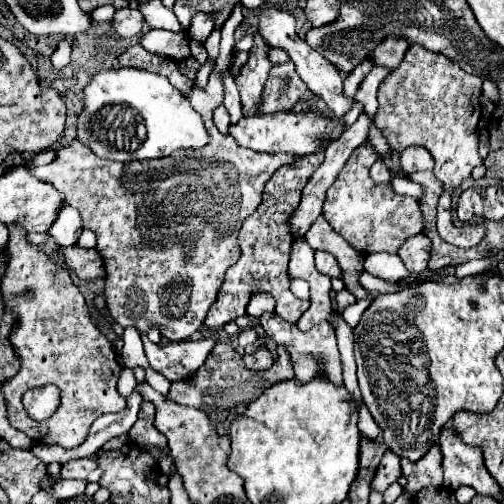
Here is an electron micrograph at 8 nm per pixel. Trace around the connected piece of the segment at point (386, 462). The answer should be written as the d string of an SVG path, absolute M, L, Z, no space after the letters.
M387 450L383 454L381 464L377 466L377 472L371 480L371 490L373 492L385 492L389 488L389 484L397 482L401 476L401 466L399 466L399 456L393 454L391 450Z

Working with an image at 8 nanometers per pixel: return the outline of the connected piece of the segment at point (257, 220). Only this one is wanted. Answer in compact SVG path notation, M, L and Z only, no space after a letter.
M319 148L319 152L315 154L301 156L297 164L279 168L265 184L261 206L255 210L253 216L249 216L243 222L243 228L239 232L239 246L243 254L237 260L237 264L233 264L225 274L225 282L217 294L217 302L209 308L209 314L205 318L207 328L221 328L223 324L243 316L251 294L257 294L257 292L271 294L277 302L275 312L291 324L297 324L301 314L309 308L311 304L309 300L299 300L289 290L287 264L289 264L289 252L293 244L293 236L289 234L289 218L291 218L291 212L299 206L301 192L307 180L313 176L313 172L319 168L321 162L323 162L323 150Z

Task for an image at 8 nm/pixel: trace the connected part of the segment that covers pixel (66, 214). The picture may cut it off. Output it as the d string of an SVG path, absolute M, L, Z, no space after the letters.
M65 204L49 232L51 232L51 236L55 238L55 242L59 246L75 246L77 240L79 240L81 230L83 228L81 228L79 212L75 208L71 208L69 204Z

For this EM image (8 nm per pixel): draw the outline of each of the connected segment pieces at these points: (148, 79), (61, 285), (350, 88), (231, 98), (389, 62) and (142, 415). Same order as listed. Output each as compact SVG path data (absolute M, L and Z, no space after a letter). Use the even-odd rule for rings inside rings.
M101 70L85 86L85 110L79 116L77 138L99 158L131 162L171 156L175 150L207 146L203 118L191 108L187 96L169 84L165 76L137 70Z
M11 224L9 228L9 262L7 272L1 282L1 294L11 312L17 314L17 324L11 332L11 344L15 352L21 356L21 372L3 384L3 396L7 400L7 416L9 424L17 430L25 432L31 440L39 444L57 444L63 448L77 448L89 432L89 426L95 418L107 412L119 412L125 408L125 400L117 394L117 378L121 372L121 364L117 360L117 352L113 350L111 342L97 330L97 326L89 318L89 306L85 304L83 294L71 282L69 270L49 256L39 246L27 242L27 232L19 228L19 224ZM55 384L61 390L61 406L57 412L47 420L31 420L23 410L21 398L27 390Z
M367 58L367 60L363 60L363 64L357 64L347 76L345 76L345 80L343 80L343 94L347 96L347 98L355 98L355 92L359 90L359 84L363 82L363 76L367 76L367 72L371 72L371 68L373 68L373 62L371 62L371 58Z
M229 72L223 74L223 84L225 84L225 100L223 100L223 106L231 114L231 124L237 124L239 118L243 118L243 108L241 108L241 100L239 100L239 90L235 86L235 80L229 76Z
M391 36L391 40L385 40L379 44L373 52L373 62L375 66L389 66L397 68L397 64L403 60L407 52L407 40L399 40L399 36Z
M143 402L141 410L139 410L139 418L133 424L129 438L133 438L133 442L145 442L145 444L153 444L157 448L161 448L161 452L165 452L163 448L167 448L167 440L165 436L153 426L153 416L155 416L155 408L151 402Z

